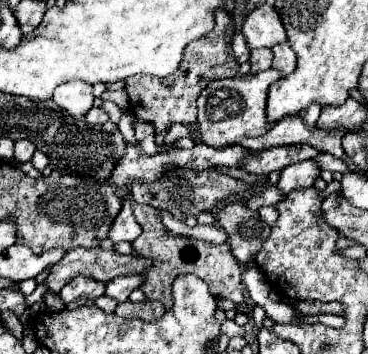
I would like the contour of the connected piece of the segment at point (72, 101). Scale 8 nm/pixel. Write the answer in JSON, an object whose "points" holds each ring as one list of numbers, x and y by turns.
{"points":[[72,80,66,84,60,84,52,96,52,100,66,110,70,116,84,116,92,104,94,104,94,94,92,94,92,86,80,80]]}

